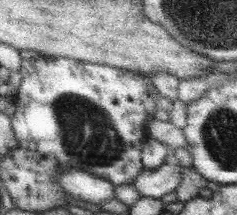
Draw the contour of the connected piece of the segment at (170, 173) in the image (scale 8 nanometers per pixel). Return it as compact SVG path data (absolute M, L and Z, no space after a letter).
M166 154L165 161L165 165L158 170L146 169L134 181L134 186L143 197L160 199L179 187L181 166L174 154Z

